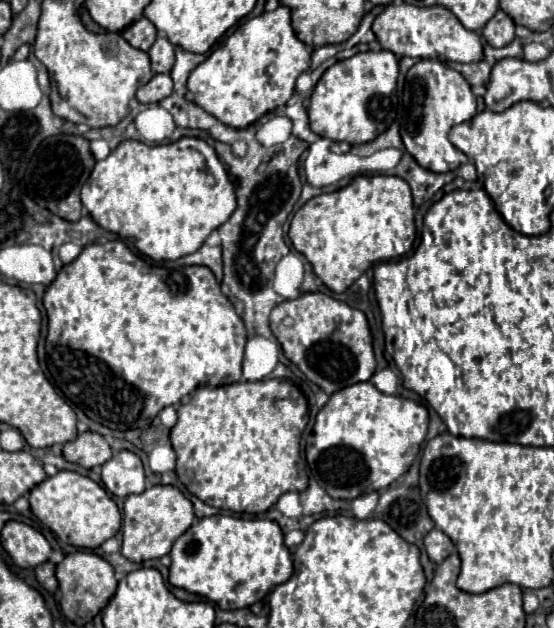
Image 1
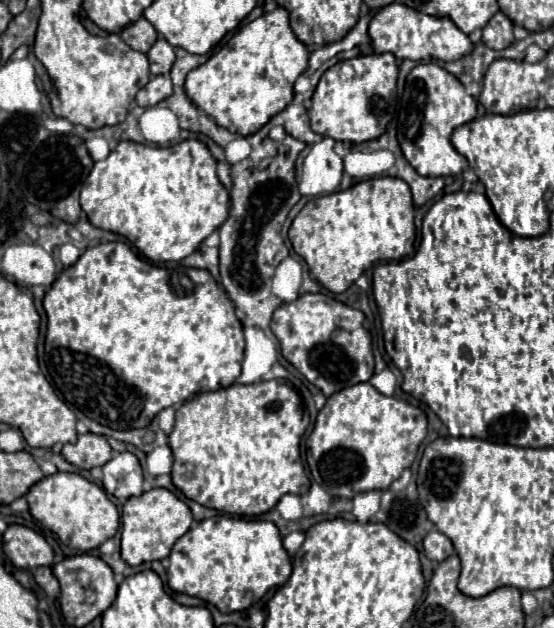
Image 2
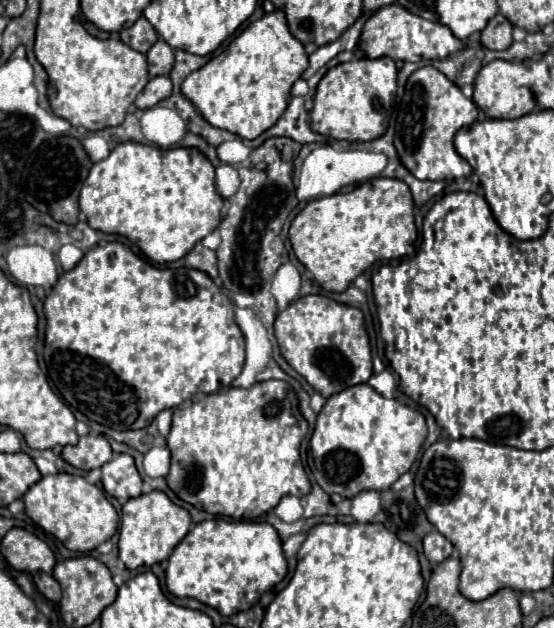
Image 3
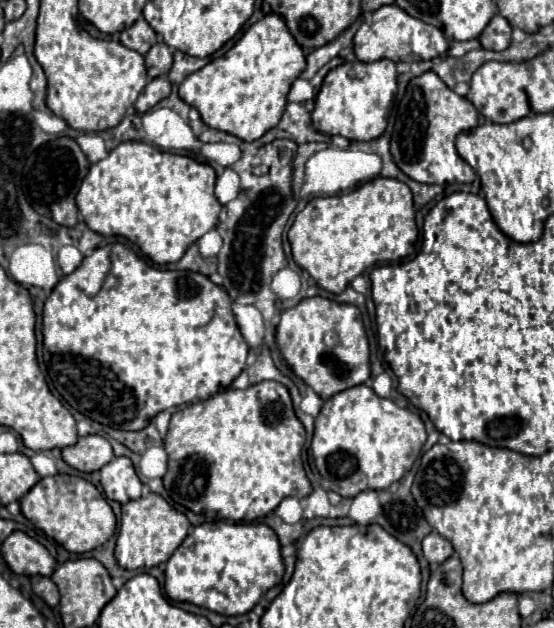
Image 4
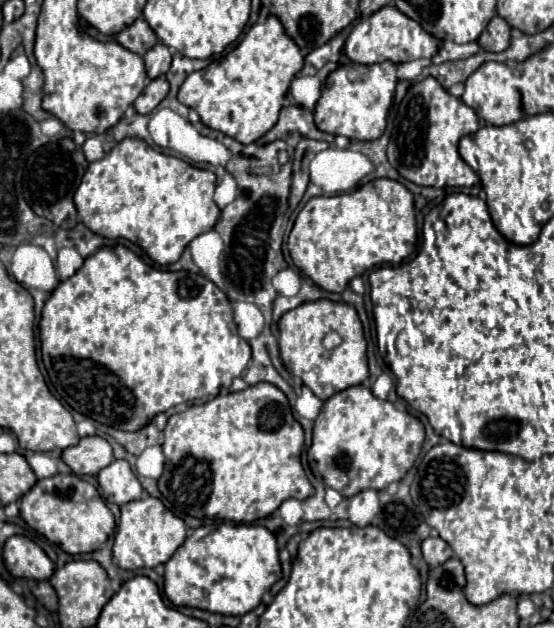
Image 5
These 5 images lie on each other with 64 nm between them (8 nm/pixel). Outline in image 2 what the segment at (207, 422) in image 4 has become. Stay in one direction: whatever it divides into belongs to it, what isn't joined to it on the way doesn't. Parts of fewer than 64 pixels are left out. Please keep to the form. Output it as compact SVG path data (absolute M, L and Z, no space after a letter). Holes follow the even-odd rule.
M268 380L256 384L232 384L216 392L198 392L176 410L176 424L168 438L174 452L172 480L202 506L238 514L258 516L272 510L284 494L302 496L310 488L304 466L300 462L300 440L310 418L298 390L284 380Z

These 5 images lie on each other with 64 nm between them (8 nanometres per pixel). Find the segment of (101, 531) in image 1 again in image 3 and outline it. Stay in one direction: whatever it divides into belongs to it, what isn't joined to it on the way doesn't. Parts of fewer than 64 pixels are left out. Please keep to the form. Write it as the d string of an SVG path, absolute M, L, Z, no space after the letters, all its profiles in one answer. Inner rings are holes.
M52 474L44 476L24 494L26 514L42 526L46 532L54 534L68 550L90 552L98 544L110 540L118 530L118 514L114 506L106 500L98 486L88 484L80 476L72 474Z

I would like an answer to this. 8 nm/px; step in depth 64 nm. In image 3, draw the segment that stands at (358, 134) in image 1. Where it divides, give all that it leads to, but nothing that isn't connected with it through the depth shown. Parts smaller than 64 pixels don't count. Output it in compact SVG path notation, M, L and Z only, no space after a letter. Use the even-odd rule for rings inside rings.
M388 56L376 60L350 60L330 68L316 88L314 108L310 112L312 130L322 136L348 142L368 142L380 138L386 132L382 122L396 92L396 74L396 64Z

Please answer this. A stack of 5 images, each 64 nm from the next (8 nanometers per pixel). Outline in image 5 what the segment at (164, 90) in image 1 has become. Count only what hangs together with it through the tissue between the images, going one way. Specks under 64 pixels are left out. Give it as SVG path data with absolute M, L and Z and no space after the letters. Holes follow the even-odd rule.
M164 76L152 80L152 82L144 88L144 92L136 98L136 102L134 102L136 112L140 112L140 114L150 114L150 112L166 98L168 88L170 88L170 86L168 86L168 80L166 80Z

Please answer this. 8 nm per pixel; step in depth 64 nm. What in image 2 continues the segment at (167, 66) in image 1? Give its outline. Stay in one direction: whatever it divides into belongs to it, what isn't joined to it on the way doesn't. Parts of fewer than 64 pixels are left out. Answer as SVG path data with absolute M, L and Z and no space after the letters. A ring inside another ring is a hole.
M158 38L156 44L148 50L148 60L150 60L150 72L154 76L156 74L168 76L174 64L174 48L164 38Z

